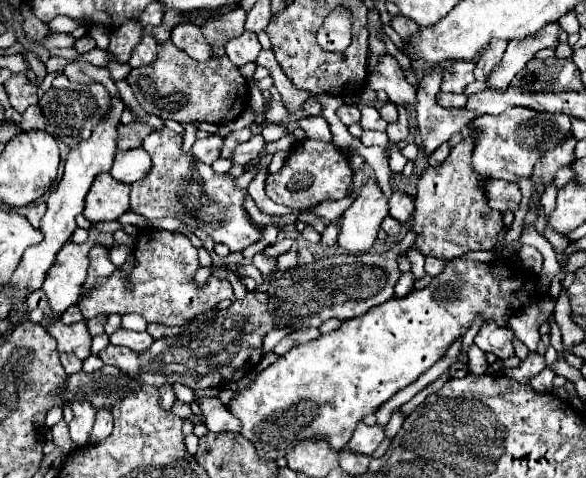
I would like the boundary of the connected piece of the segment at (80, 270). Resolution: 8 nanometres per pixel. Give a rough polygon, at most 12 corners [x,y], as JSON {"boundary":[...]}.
{"boundary":[[89,229],[85,243],[67,241],[43,291],[51,311],[79,301],[93,245],[111,249],[111,233]]}

